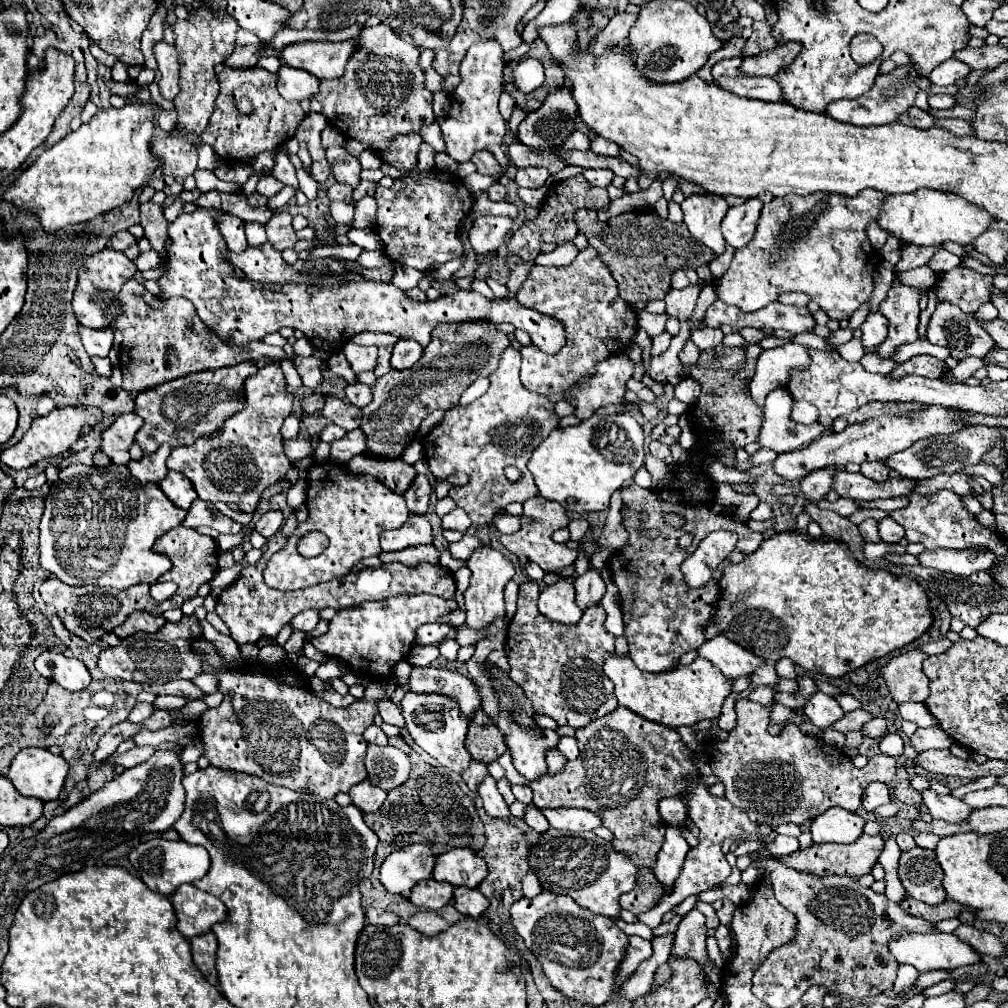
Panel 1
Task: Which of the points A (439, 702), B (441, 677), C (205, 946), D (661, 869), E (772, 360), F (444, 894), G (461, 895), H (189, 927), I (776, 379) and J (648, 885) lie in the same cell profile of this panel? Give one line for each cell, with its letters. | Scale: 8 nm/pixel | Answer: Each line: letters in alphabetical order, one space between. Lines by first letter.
A
B
C
D
E I
F
G
H
J

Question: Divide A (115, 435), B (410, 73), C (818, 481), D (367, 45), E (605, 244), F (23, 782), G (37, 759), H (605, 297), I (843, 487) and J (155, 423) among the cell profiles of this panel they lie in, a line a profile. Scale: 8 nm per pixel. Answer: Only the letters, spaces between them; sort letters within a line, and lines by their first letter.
A
B D
C
E
F G
H
I
J

